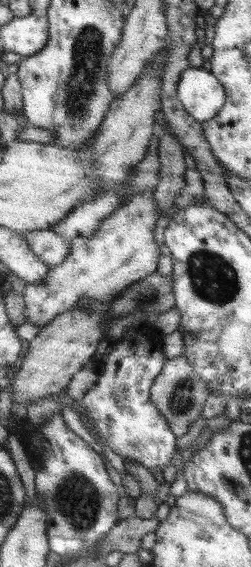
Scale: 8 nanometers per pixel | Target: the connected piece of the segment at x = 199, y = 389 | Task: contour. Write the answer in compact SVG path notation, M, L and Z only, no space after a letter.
M185 356L168 359L163 371L159 373L158 377L155 377L150 389L152 403L165 416L171 431L177 437L185 435L189 431L191 423L200 417L209 395L207 382L199 376L199 373L195 372Z

